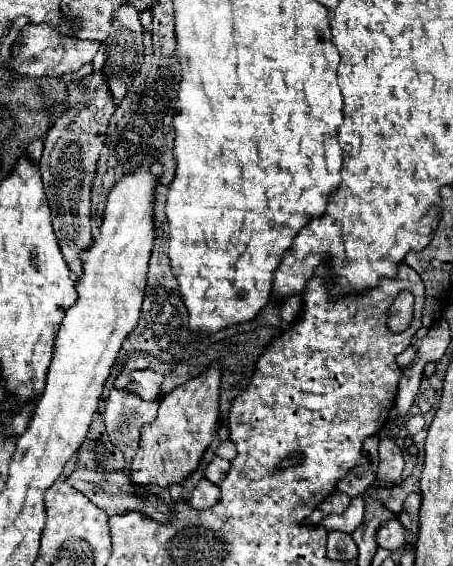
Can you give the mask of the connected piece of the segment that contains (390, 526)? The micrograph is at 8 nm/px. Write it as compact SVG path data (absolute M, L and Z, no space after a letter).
M389 520L379 528L377 542L381 548L401 550L401 548L405 548L405 528L401 526L399 520Z

